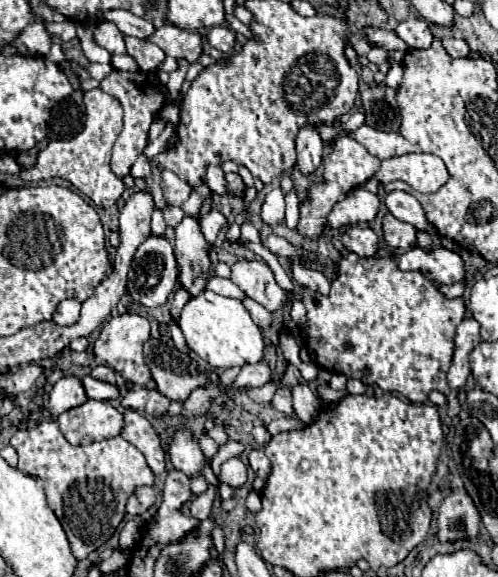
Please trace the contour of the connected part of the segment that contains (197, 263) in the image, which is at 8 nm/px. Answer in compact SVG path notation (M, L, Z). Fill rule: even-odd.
M207 185L201 189L193 189L191 197L183 203L185 219L177 225L177 241L175 241L175 255L179 267L179 285L181 289L189 291L191 297L197 297L205 291L209 271L211 271L211 247L205 241L199 223L193 215L199 211L203 197L211 193Z

